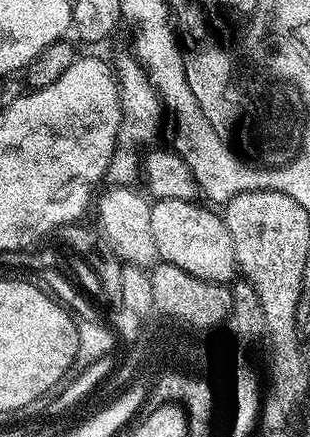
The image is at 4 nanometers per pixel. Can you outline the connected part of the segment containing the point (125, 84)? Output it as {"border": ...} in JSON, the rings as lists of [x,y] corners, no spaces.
{"border":[[[123,59],[115,65],[115,73],[118,77],[118,87],[120,89],[120,123],[119,131],[116,134],[116,149],[113,151],[112,159],[109,161],[106,171],[106,180],[112,182],[114,186],[128,186],[133,182],[137,175],[141,173],[141,153],[139,155],[138,147],[143,147],[153,142],[161,129],[161,97],[152,83],[145,67],[136,59]]]}

